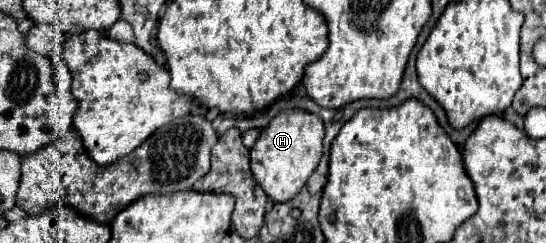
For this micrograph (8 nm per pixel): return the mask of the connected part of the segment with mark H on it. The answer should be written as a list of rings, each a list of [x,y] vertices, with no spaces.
[[[280,111],[260,133],[258,141],[250,151],[252,173],[260,187],[274,203],[292,199],[308,181],[308,177],[318,167],[322,157],[322,139],[324,139],[324,121],[310,111]]]

